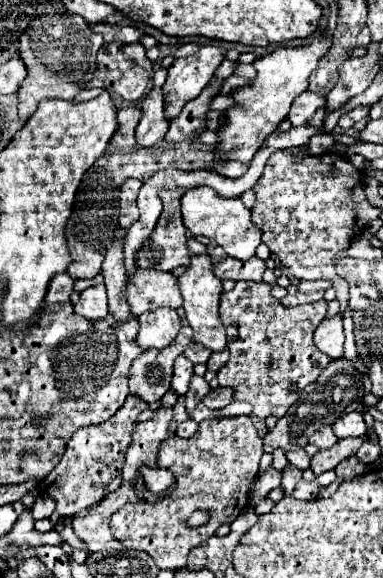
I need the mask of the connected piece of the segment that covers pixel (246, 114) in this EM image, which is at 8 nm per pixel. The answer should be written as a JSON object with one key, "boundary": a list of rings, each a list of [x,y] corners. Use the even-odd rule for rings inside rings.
{"boundary":[[[324,36],[318,42],[312,42],[310,46],[298,46],[298,48],[280,46],[272,54],[254,62],[258,76],[252,80],[252,86],[232,92],[238,106],[226,112],[226,124],[218,130],[222,142],[216,146],[220,148],[220,152],[224,152],[224,156],[228,156],[228,160],[250,162],[254,158],[262,142],[280,126],[280,120],[288,116],[294,98],[308,88],[310,74],[316,70],[318,60],[328,52],[330,46],[332,38]]]}

